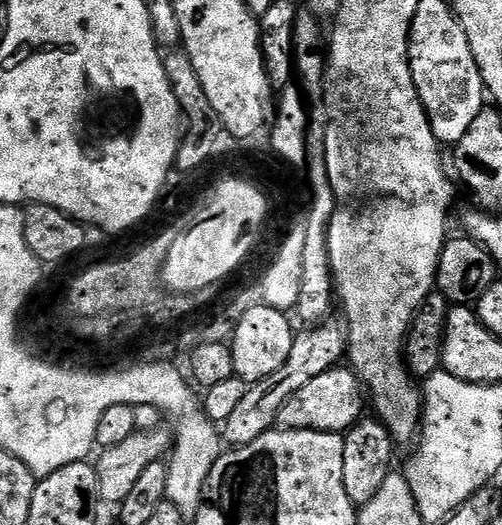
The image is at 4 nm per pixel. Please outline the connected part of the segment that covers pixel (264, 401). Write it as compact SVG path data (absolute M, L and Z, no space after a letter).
M328 320L317 326L300 329L296 333L293 348L289 348L289 360L285 360L285 364L281 364L273 376L265 376L265 380L250 383L241 404L229 415L229 420L222 423L221 434L226 445L234 448L253 444L257 436L278 423L281 404L285 404L293 392L301 392L301 388L305 388L309 380L321 376L321 372L336 369L344 361L346 353L347 331L340 323L338 326L334 320Z

